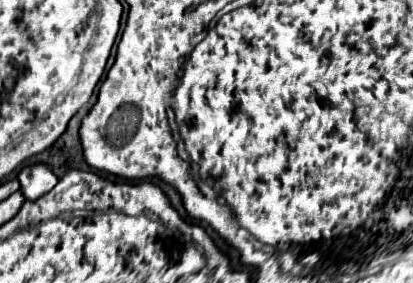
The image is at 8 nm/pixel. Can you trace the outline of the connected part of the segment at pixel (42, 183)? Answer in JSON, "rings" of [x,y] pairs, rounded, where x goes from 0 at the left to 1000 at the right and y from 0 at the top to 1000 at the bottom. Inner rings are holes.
{"rings":[[[109,580],[56,594],[41,636],[51,650],[51,686],[61,693],[61,707],[90,707],[138,650],[138,622]]]}

